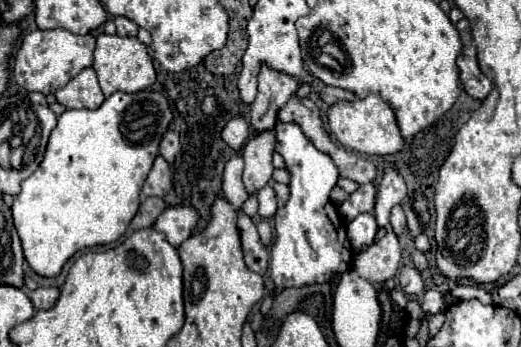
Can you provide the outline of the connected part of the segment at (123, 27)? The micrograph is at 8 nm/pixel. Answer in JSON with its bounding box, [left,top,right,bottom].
[114,16,138,36]

